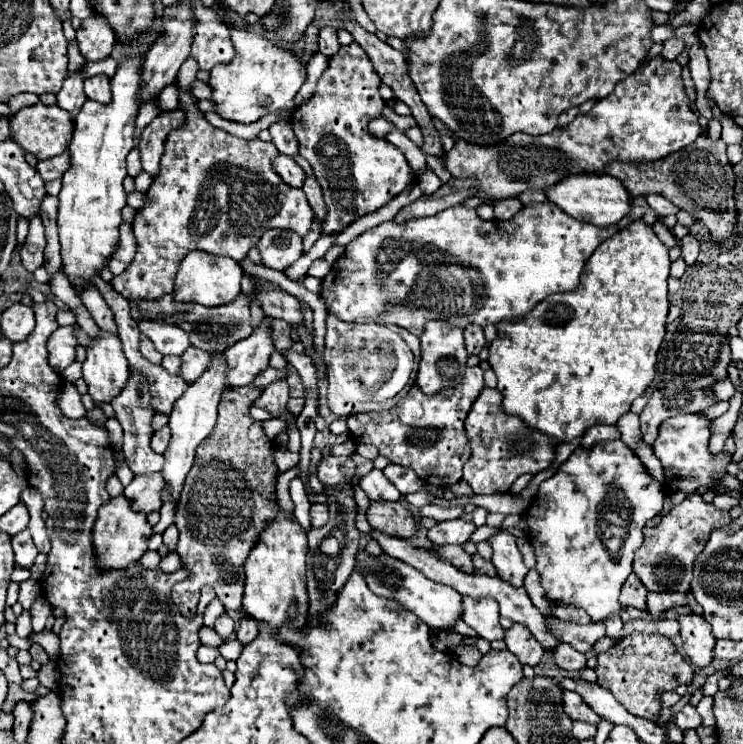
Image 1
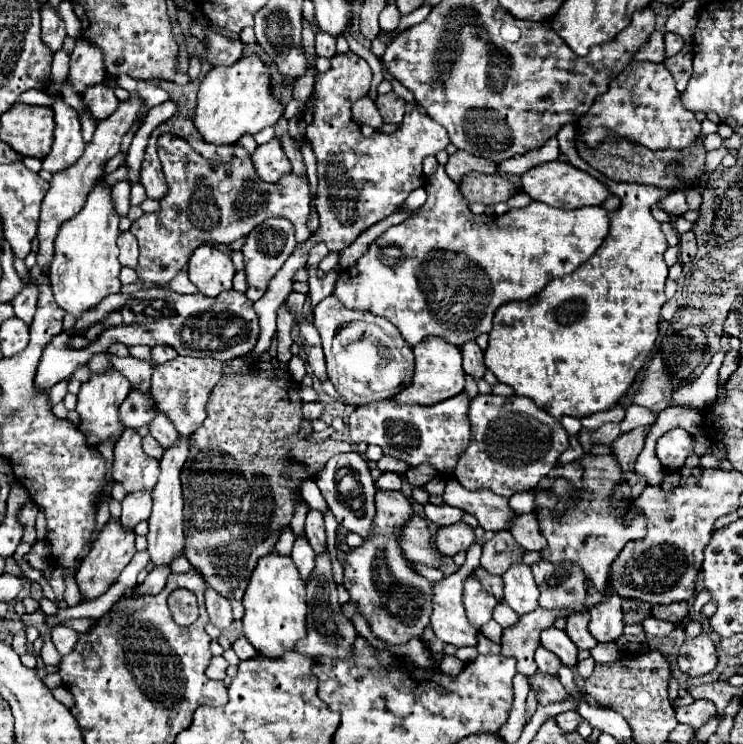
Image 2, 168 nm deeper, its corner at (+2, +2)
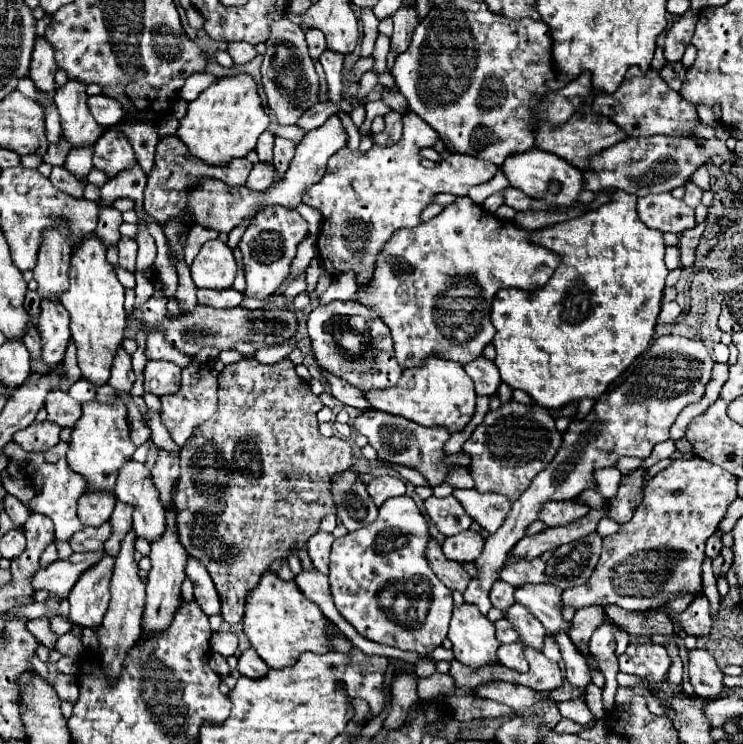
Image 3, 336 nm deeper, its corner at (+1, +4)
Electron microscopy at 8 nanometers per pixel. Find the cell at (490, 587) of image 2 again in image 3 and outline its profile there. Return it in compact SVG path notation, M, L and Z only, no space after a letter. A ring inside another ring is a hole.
M497 579L497 581L493 583L493 587L491 587L491 603L493 603L493 607L505 611L509 605L513 605L513 603L515 603L513 591L515 591L515 587L505 585L505 581Z

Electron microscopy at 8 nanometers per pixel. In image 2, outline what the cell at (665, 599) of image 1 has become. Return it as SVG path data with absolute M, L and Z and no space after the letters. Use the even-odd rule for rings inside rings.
M686 601L652 607L652 617L662 619L662 621L670 621L670 623L684 623L688 619L688 613L690 613L690 609Z

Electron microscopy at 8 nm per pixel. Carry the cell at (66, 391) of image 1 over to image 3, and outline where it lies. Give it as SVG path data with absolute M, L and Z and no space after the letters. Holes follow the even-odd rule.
M35 421L21 433L13 435L13 441L17 441L27 451L43 451L55 445L55 441L59 439L59 431L61 427L53 421L43 421L43 423Z

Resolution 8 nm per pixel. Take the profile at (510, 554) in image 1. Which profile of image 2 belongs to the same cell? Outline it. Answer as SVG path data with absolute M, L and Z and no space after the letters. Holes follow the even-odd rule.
M512 563L502 575L504 579L504 601L518 613L526 615L538 607L540 591L532 579L532 571L524 563Z

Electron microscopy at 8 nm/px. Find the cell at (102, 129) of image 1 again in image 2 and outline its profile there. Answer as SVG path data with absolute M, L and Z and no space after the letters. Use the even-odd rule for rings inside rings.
M96 183L94 189L90 191L84 209L64 223L56 237L56 255L50 265L50 287L54 291L56 303L72 313L76 319L96 307L104 295L120 293L120 261L118 261L118 221L120 217L116 215L110 199L110 189Z

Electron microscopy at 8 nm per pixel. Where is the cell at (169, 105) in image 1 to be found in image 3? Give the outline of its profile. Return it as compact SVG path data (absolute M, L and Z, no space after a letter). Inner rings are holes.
M135 163L131 169L123 171L123 177L115 175L101 187L101 201L99 201L99 205L113 203L113 201L117 201L121 197L129 197L135 203L139 203L139 201L143 201L145 183L147 183L147 177L145 177L141 165Z

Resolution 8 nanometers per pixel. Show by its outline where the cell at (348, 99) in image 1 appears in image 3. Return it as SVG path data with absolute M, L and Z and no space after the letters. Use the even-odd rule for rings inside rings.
M411 110L403 115L403 135L401 145L373 145L367 153L359 149L351 151L349 147L339 149L329 157L327 173L323 179L309 187L303 197L303 203L315 207L323 215L323 227L317 239L318 255L325 269L333 275L355 271L357 283L363 285L369 281L373 271L373 261L389 241L391 233L401 227L419 225L421 211L431 203L431 197L437 193L457 193L465 195L473 185L489 181L497 165L475 159L473 173L463 173L461 165L439 163L435 169L425 169L421 165L421 151L433 147L439 141L439 133L427 125L421 117Z

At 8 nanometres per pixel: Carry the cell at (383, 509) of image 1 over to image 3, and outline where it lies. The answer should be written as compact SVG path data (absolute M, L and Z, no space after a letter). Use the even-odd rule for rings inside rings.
M429 537L429 541L427 541L427 563L429 563L429 567L433 569L433 573L449 587L449 589L457 589L457 591L465 591L465 587L467 587L467 583L469 583L469 575L463 571L463 567L461 567L461 563L457 563L457 561L451 561L451 559L447 559L445 555L443 555L443 551L441 551L441 545L433 539L433 537Z

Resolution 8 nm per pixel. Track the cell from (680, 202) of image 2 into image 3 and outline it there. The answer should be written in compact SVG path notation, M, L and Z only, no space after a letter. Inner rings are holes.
M689 183L683 201L685 201L685 205L689 205L691 209L695 209L695 207L701 203L701 195L703 195L703 191L701 191L695 183Z

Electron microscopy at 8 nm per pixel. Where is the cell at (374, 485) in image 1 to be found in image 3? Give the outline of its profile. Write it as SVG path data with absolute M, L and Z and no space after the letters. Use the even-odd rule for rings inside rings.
M407 495L385 501L371 525L335 539L329 571L331 595L339 613L365 639L425 655L447 637L453 611L451 589L427 567L427 539L427 523Z

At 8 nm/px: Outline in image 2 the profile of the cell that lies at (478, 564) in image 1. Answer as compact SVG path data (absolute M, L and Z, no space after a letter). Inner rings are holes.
M496 533L492 541L484 543L480 565L492 575L504 575L510 563L520 563L524 549L516 543L512 533ZM512 553L512 555L510 555Z

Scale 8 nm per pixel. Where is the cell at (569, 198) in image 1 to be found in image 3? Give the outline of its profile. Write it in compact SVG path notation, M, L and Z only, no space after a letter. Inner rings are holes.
M531 149L529 153L519 153L513 155L505 165L501 167L509 179L509 183L523 193L527 193L533 199L539 199L547 205L561 205L561 207L571 207L579 193L585 187L583 181L583 171L569 165L567 161L561 161L561 157L553 157L553 153L545 153L541 149Z

